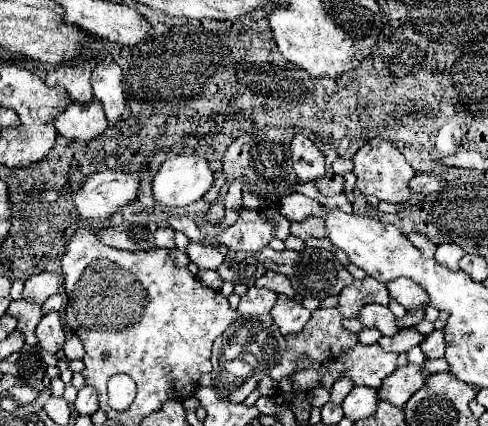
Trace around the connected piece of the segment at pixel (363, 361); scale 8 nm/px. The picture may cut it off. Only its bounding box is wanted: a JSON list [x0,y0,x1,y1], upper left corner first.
[322,343,398,389]

